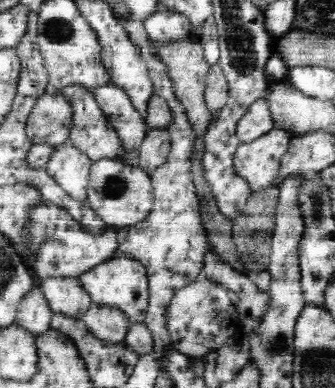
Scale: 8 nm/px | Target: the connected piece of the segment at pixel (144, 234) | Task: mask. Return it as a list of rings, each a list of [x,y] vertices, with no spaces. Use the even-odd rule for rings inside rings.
[[[136,19],[135,22],[125,27],[130,40],[142,50],[141,54],[148,63],[150,78],[154,83],[154,94],[166,99],[176,113],[174,124],[170,124],[168,128],[168,134],[171,138],[168,160],[150,174],[154,193],[152,214],[142,224],[116,231],[116,254],[131,256],[134,260],[139,260],[143,267],[146,267],[151,297],[144,323],[153,334],[154,353],[162,362],[161,367],[165,368],[163,359],[159,356],[160,346],[170,343],[165,327],[164,312],[176,291],[188,286],[193,281],[201,279],[204,266],[206,266],[209,240],[204,224],[202,224],[200,195],[198,195],[198,188],[193,182],[192,156],[196,139],[195,134],[186,122],[181,106],[174,100],[167,70],[161,62],[151,58],[151,42],[148,40],[146,31],[144,31],[142,20]]]

